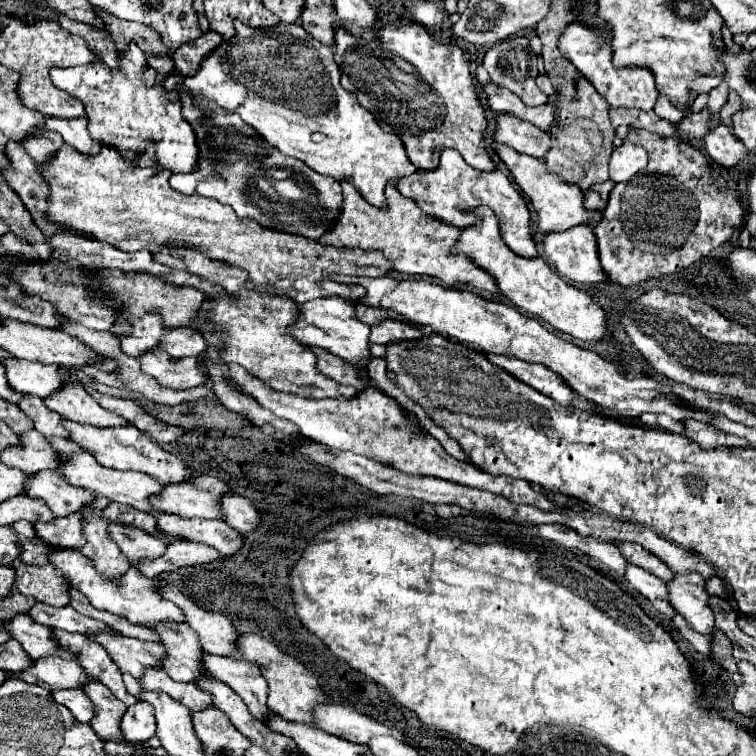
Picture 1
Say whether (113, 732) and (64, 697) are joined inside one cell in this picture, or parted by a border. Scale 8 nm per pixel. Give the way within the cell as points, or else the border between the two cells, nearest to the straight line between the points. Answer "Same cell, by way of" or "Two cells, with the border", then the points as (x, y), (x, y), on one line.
Two cells, with the border (81, 689), (84, 691), (84, 694), (86, 694), (86, 696), (90, 699), (90, 702), (93, 704), (94, 717), (91, 719), (91, 722), (89, 723)

